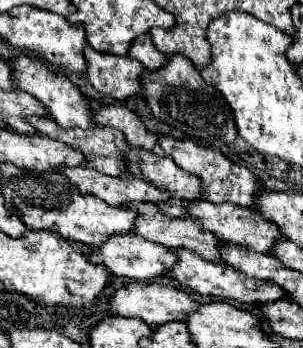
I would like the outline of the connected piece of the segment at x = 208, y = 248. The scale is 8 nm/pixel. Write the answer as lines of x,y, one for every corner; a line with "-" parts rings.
130,203
128,207
132,207
134,211
140,213
140,217
136,221
136,229
134,229
136,235
150,239
154,243
166,245
168,249
190,249
190,251
198,253
202,259
208,259
212,263
220,263
220,249
218,249
220,239
216,239
216,235
212,235
210,231
204,231
200,227
200,223
196,223
196,219
192,219
192,217
182,217
182,219
168,217
168,215
160,213
158,207
152,203

